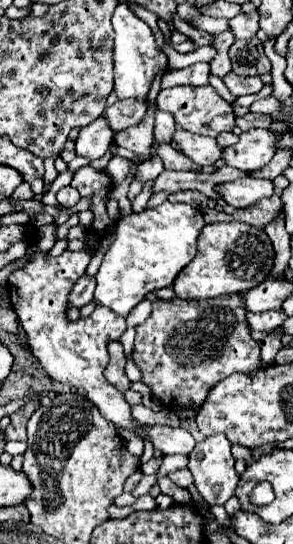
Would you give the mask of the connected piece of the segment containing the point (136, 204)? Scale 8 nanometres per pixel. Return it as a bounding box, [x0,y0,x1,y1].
[131,181,153,213]

